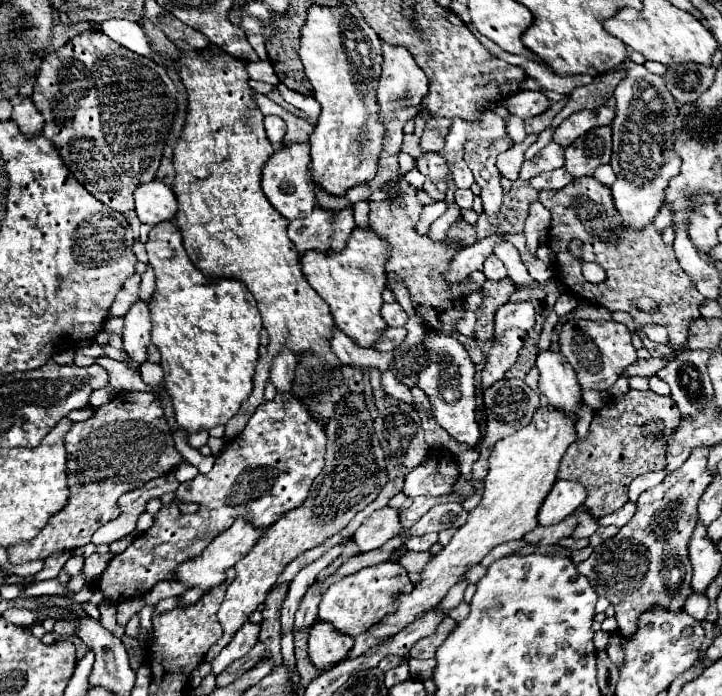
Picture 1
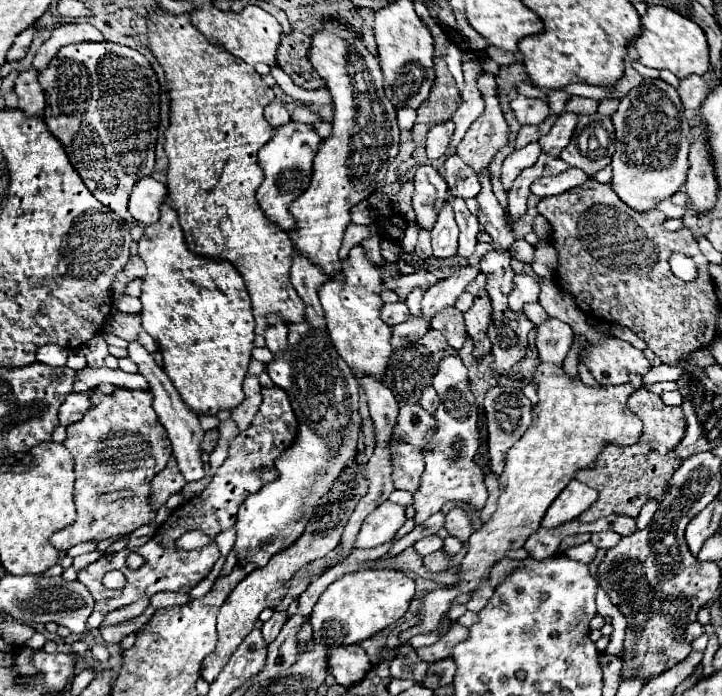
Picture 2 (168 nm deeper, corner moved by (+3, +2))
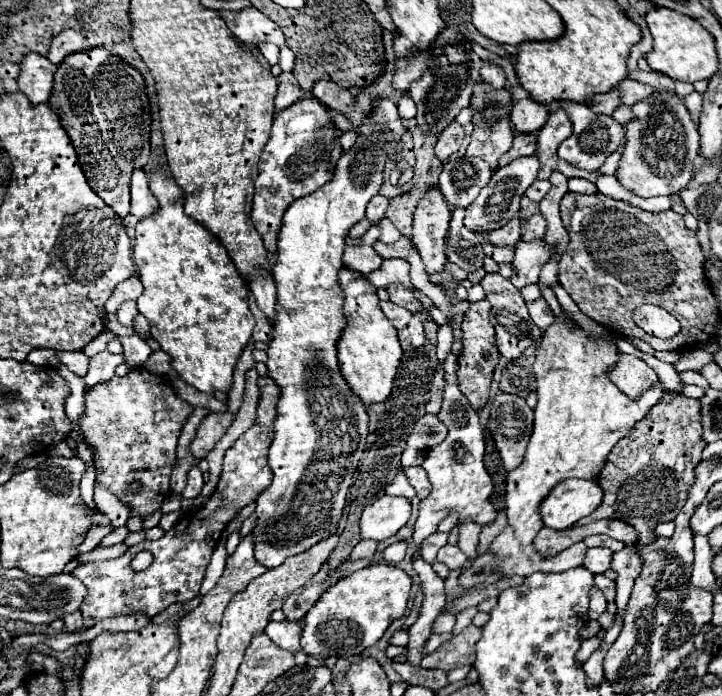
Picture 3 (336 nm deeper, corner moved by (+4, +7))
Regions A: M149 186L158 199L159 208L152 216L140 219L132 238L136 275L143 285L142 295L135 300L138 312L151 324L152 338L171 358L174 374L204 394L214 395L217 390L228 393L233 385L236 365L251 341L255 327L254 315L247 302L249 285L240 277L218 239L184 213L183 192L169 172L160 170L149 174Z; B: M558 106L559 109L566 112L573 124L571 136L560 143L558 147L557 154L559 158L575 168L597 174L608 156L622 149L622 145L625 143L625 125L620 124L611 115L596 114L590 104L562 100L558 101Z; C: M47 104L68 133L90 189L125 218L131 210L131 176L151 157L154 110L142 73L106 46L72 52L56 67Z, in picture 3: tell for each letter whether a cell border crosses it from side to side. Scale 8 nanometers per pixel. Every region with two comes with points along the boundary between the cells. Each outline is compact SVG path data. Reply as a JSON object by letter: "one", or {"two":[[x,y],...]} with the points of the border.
{"A":"one","B":"one","C":"one"}

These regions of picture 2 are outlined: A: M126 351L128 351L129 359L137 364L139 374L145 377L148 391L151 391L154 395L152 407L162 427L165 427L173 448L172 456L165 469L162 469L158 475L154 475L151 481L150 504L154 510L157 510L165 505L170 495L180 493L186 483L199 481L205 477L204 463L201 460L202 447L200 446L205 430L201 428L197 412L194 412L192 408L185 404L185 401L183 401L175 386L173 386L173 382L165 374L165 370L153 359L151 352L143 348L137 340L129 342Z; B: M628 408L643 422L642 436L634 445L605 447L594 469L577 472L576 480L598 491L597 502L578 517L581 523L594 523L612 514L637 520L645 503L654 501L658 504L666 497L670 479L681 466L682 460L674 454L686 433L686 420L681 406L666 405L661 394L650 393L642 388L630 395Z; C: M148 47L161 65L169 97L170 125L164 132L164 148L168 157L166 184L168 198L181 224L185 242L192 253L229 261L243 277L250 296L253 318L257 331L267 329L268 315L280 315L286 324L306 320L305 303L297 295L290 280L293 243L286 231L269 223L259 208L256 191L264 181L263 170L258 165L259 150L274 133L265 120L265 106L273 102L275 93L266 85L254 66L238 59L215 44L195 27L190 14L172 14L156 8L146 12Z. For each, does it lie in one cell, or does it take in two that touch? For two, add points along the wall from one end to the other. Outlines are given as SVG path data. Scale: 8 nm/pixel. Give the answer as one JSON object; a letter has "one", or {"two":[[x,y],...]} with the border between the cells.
{"A":{"two":[[173,455],[179,472],[186,482]]},"B":"one","C":"one"}

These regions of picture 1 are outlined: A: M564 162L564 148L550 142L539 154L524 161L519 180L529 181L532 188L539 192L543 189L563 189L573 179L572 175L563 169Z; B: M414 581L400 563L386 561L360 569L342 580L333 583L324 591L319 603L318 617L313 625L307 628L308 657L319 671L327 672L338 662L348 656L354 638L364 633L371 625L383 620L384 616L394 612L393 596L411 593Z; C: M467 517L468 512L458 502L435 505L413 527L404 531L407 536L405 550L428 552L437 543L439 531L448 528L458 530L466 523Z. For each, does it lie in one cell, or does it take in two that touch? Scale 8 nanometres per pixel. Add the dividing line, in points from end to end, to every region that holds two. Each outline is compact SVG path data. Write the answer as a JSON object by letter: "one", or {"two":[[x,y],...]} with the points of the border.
{"A":{"two":[[562,168],[558,167],[542,171],[528,180]]},"B":{"two":[[319,619],[326,620],[338,631],[345,632],[353,638]]},"C":{"two":[[438,532],[432,531],[407,538]]}}

